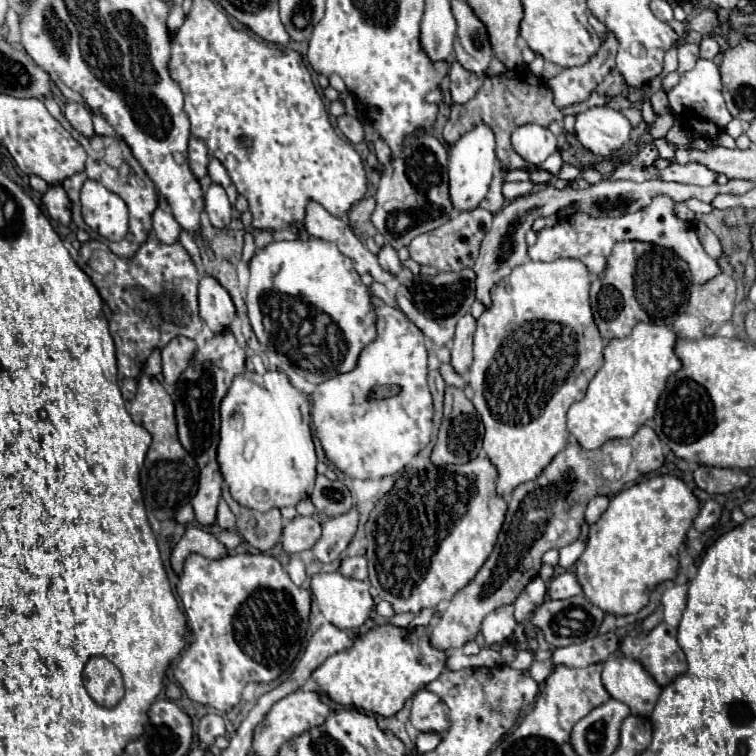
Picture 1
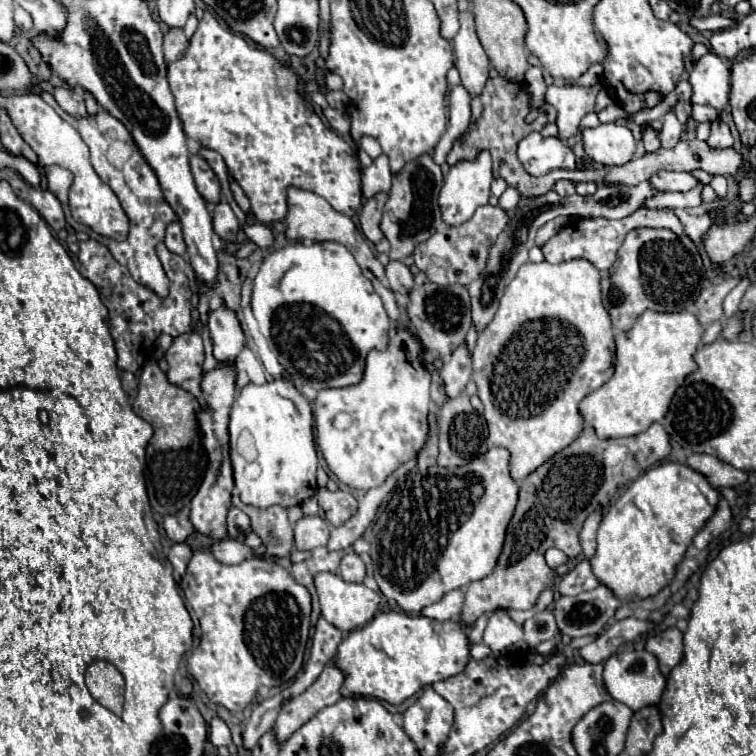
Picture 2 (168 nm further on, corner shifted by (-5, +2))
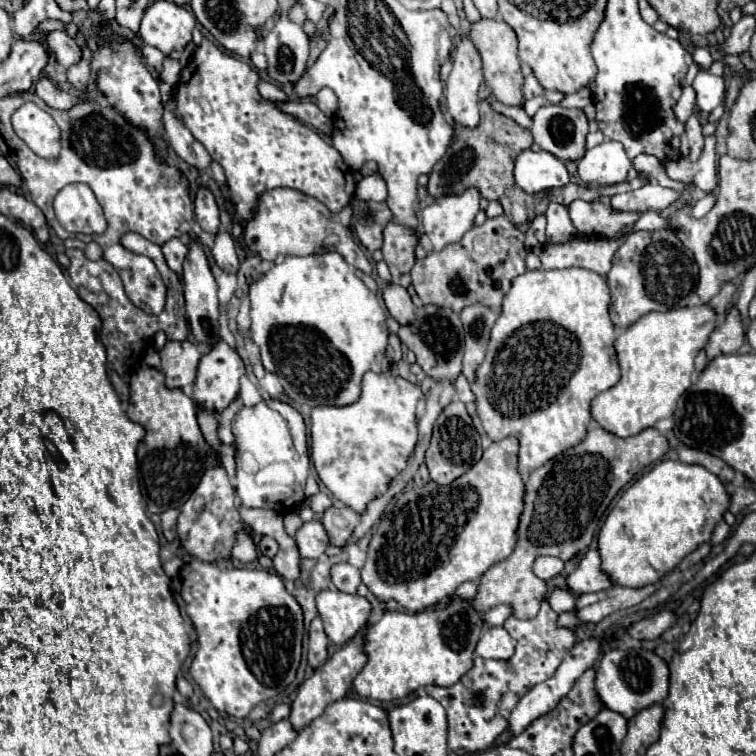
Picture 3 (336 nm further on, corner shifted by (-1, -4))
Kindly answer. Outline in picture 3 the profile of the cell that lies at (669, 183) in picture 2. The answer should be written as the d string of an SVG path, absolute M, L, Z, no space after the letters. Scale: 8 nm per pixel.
M647 182L637 190L613 196L609 208L613 212L647 212L647 210L661 212L677 198L679 198L679 192L671 188L663 188L657 182Z

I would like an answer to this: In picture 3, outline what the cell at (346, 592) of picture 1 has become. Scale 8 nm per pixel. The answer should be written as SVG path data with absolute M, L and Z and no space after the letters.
M339 590L319 592L317 610L325 624L327 638L337 646L347 644L371 616L371 604L367 598Z

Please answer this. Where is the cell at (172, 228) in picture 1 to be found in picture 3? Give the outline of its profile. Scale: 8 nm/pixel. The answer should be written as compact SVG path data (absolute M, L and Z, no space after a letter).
M173 238L173 240L169 240L167 244L163 244L163 254L165 254L167 266L169 266L173 272L181 274L181 264L183 264L185 256L189 254L189 246L183 244L179 238Z

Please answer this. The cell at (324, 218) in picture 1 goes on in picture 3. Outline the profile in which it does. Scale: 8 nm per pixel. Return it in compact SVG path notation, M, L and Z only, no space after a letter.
M273 188L257 198L253 218L247 220L243 230L245 244L259 254L261 260L275 260L277 256L311 256L325 252L339 252L347 264L371 274L373 266L363 248L353 240L351 208L331 212L323 202L293 188Z

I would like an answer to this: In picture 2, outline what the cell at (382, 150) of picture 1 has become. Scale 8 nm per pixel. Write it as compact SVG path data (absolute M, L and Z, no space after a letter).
M381 154L373 160L369 168L363 170L363 196L375 196L377 192L389 192L391 190L391 168L389 158Z

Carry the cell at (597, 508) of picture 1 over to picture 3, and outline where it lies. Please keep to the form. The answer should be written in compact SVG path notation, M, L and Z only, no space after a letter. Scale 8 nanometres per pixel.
M589 550L583 560L579 562L577 570L569 574L567 586L573 594L587 594L587 592L599 592L613 586L611 578L601 568L601 556L595 550Z

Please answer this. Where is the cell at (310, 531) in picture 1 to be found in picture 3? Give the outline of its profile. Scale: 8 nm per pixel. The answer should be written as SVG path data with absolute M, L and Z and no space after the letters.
M311 520L301 526L301 530L295 536L301 558L319 558L325 548L329 546L327 532L319 520Z

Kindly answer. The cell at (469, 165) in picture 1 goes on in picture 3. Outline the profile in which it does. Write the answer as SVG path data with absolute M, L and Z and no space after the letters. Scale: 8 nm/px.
M469 188L459 196L443 196L421 210L421 226L435 252L459 242L463 234L473 228L475 214L479 212L479 200L479 192Z

